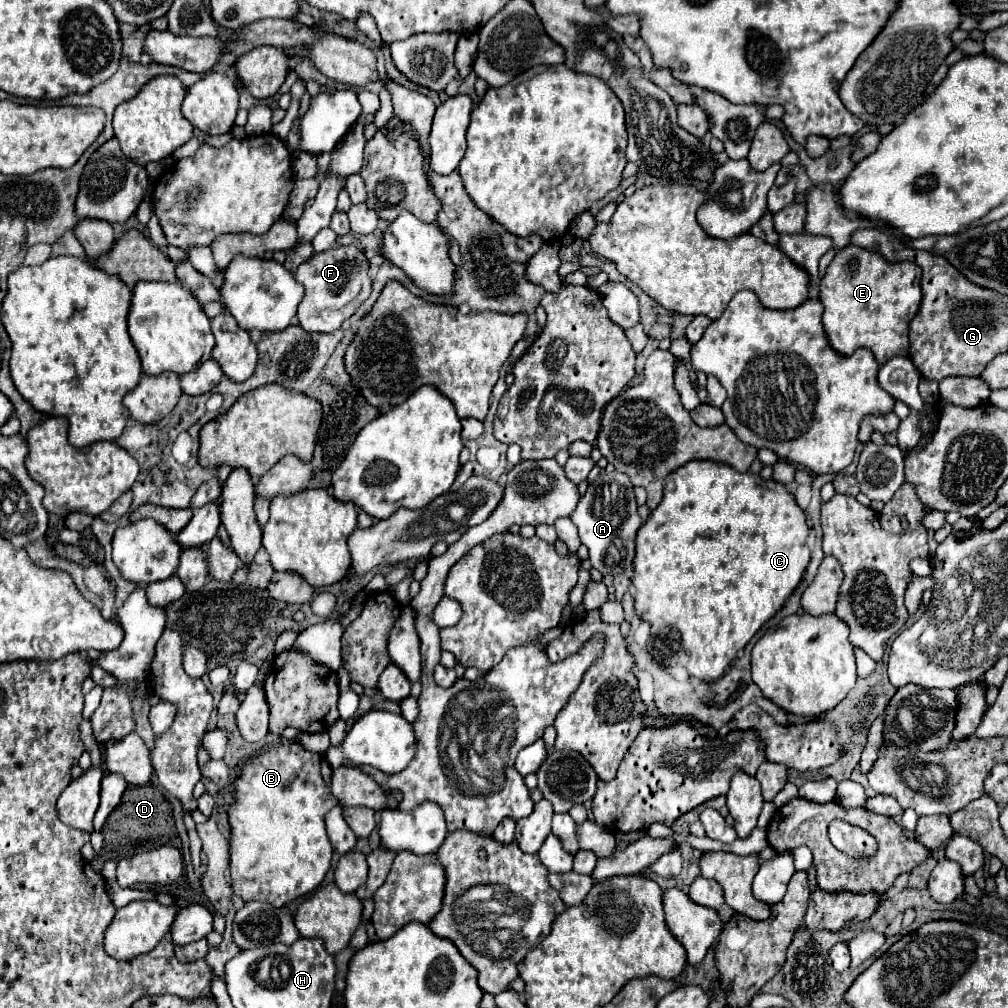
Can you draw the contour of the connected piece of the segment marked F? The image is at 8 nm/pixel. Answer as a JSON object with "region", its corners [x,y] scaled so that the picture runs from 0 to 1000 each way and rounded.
{"region":[[[335,244],[323,250],[312,252],[300,260],[292,270],[292,276],[302,284],[304,292],[296,304],[296,319],[306,329],[331,329],[347,315],[357,302],[367,294],[369,278],[365,276],[365,258],[353,244]]]}

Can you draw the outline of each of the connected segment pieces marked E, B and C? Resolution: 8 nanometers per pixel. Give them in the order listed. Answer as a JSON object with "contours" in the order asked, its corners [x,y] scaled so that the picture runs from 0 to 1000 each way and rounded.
{"contours":[[[[839,244],[831,248],[819,274],[813,278],[813,300],[817,302],[815,321],[825,345],[833,351],[845,351],[849,345],[863,345],[877,361],[887,351],[901,351],[901,319],[913,304],[913,284],[907,284],[913,266],[907,260],[881,260],[877,254]]],[[[280,736],[256,752],[248,754],[234,774],[234,798],[226,804],[230,819],[228,833],[228,869],[230,883],[242,895],[256,893],[274,901],[310,885],[327,863],[331,841],[323,829],[321,810],[335,798],[327,786],[329,762],[319,748],[304,744],[296,736]]],[[[687,456],[667,468],[667,478],[667,486],[659,486],[655,502],[647,506],[631,532],[627,573],[631,607],[647,619],[643,645],[651,657],[679,661],[685,671],[708,677],[794,579],[804,558],[800,540],[804,524],[798,506],[780,482],[756,476],[754,470],[732,468],[704,456]]]]}

